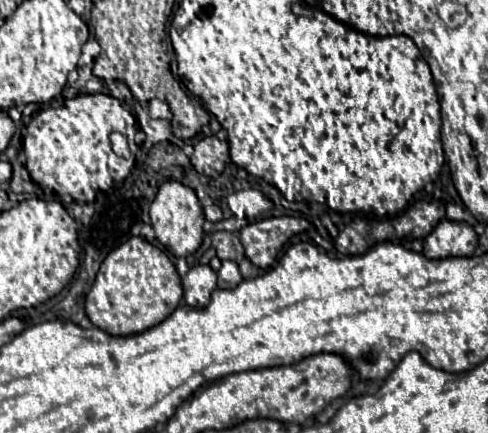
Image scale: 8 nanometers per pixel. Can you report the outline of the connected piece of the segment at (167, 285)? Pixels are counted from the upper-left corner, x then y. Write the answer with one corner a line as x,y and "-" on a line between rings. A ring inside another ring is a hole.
130,237
102,261
96,281
86,295
86,315
110,335
132,335
166,319
180,305
180,299
180,275
168,255
142,237

